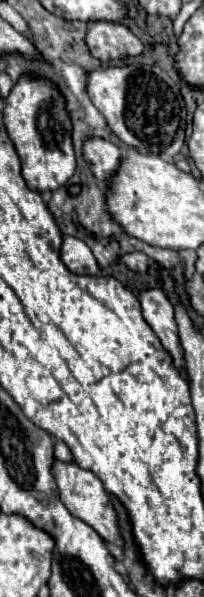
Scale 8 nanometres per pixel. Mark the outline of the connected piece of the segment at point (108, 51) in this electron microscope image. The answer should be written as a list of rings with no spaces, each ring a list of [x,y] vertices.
[[[94,22],[86,32],[86,46],[94,58],[120,60],[124,56],[142,54],[142,42],[124,26],[116,22]]]

